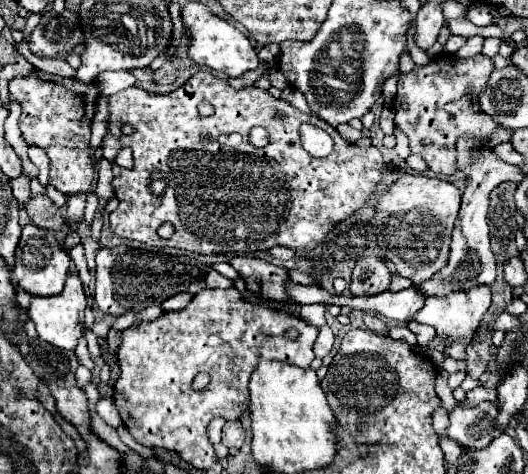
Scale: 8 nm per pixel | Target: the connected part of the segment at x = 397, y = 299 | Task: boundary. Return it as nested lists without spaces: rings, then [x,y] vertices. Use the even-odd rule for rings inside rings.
[[[410,287],[404,291],[384,291],[372,297],[350,297],[346,299],[346,305],[352,309],[360,309],[366,313],[378,313],[394,321],[408,321],[420,307],[422,307],[422,297],[418,295],[418,289]]]

